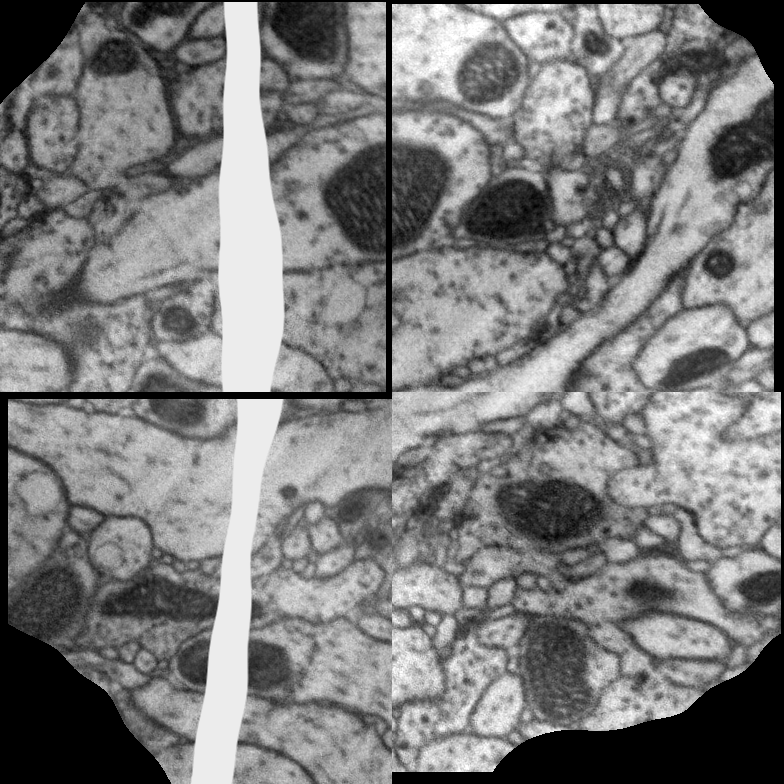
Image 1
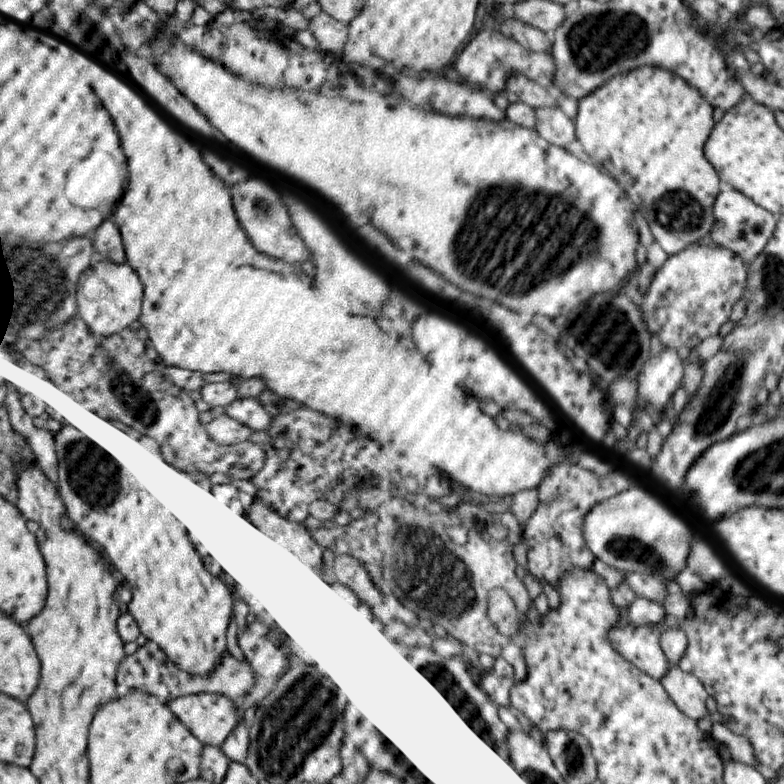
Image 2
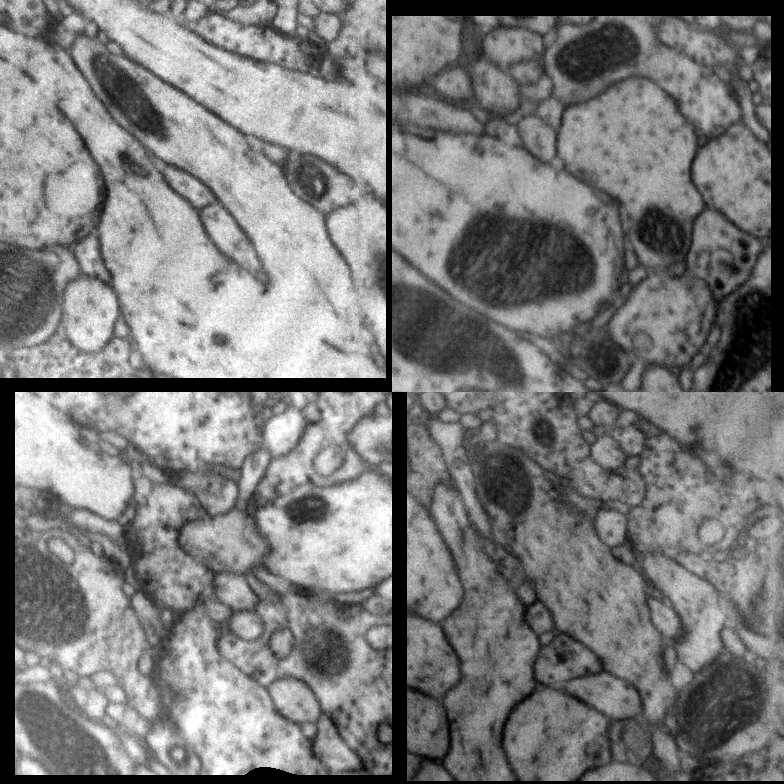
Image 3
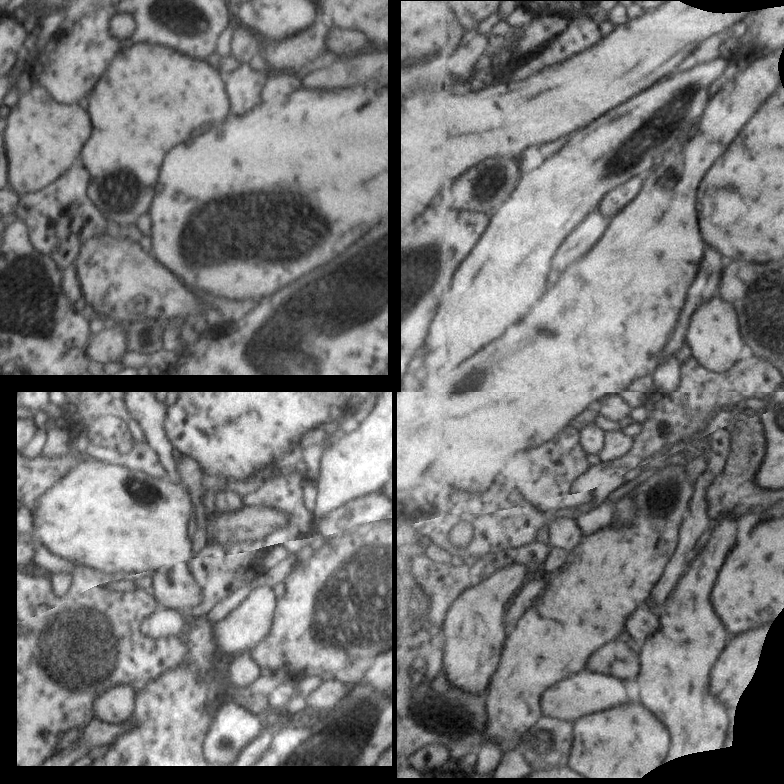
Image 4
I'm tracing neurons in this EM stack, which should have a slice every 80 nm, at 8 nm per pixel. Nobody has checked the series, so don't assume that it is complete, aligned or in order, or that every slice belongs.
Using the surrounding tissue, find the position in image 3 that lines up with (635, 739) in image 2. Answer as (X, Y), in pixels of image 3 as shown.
(243, 749)

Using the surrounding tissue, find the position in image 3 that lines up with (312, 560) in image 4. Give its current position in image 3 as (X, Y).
(91, 564)

